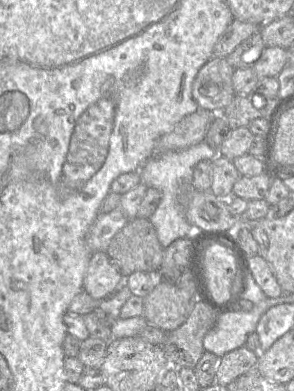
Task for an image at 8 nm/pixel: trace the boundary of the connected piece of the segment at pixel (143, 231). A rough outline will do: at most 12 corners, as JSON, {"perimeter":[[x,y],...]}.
{"perimeter":[[136,217],[105,252],[125,280],[158,272],[164,250],[149,219]]}

